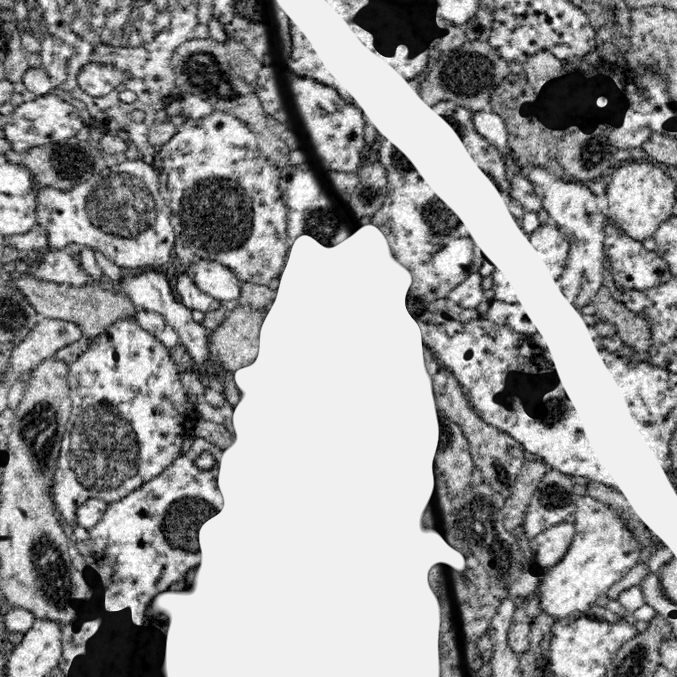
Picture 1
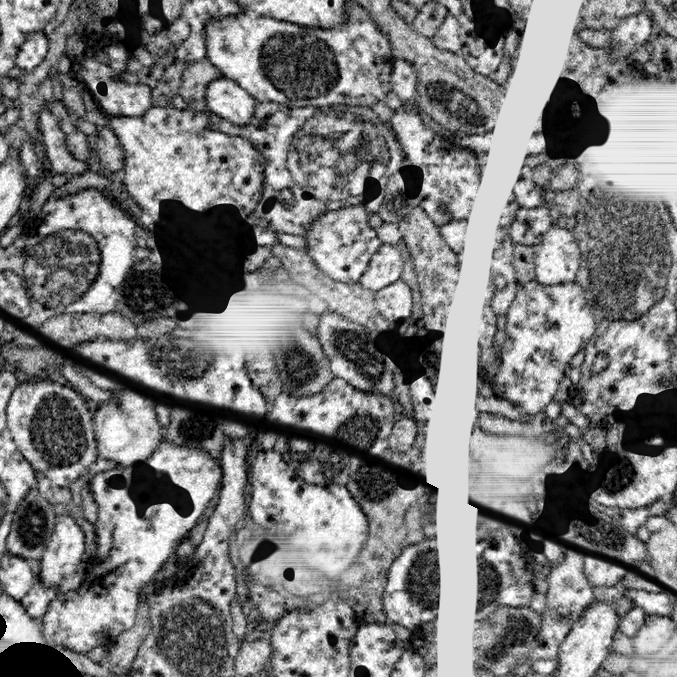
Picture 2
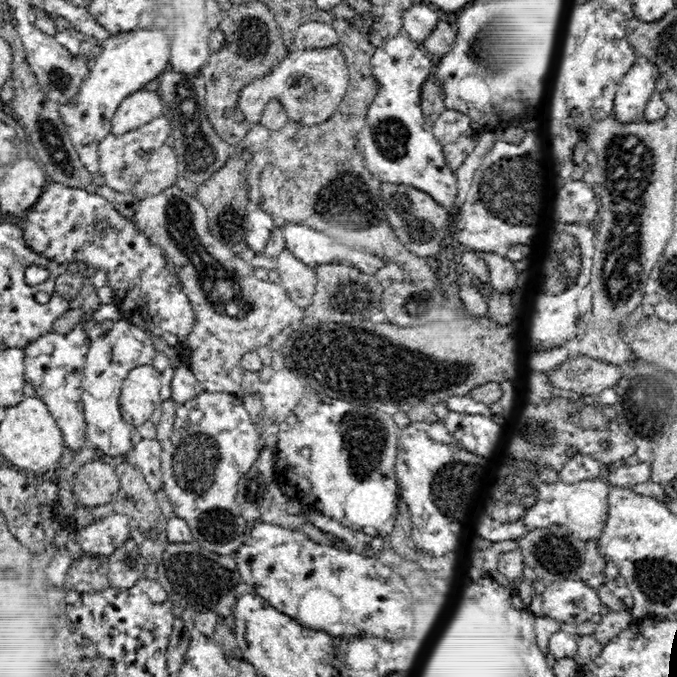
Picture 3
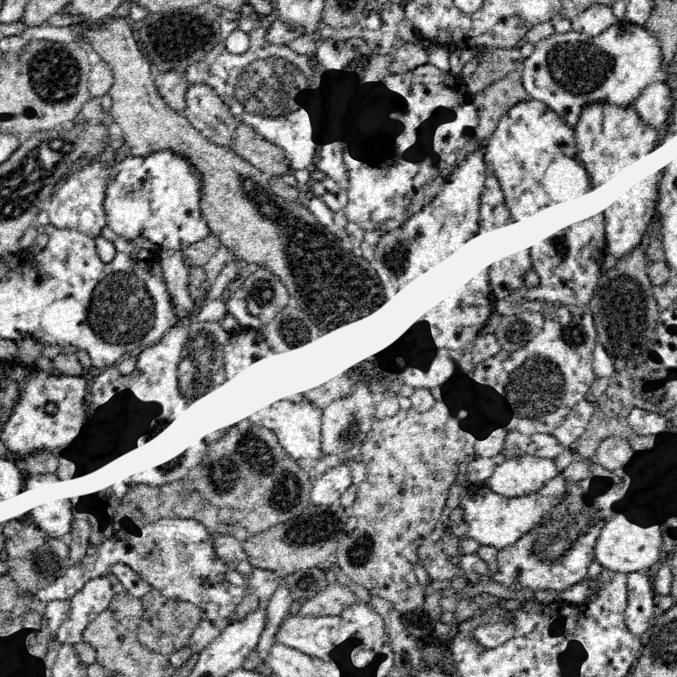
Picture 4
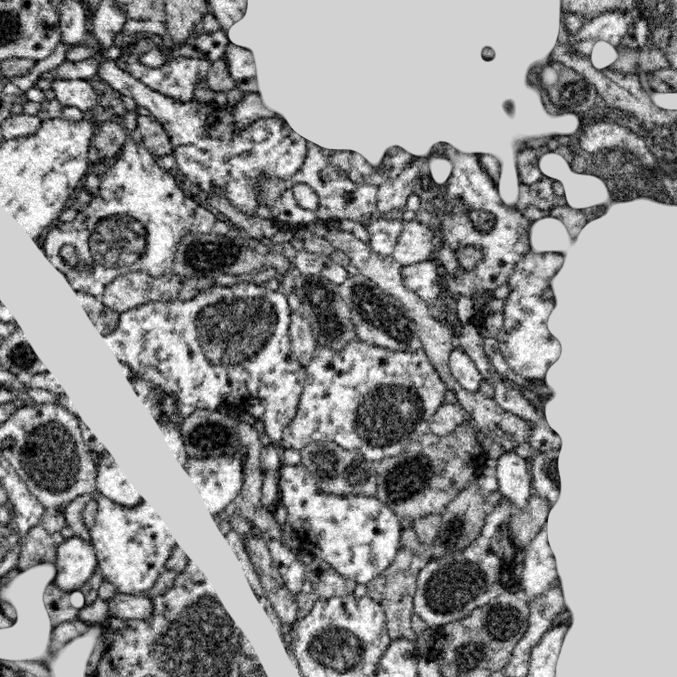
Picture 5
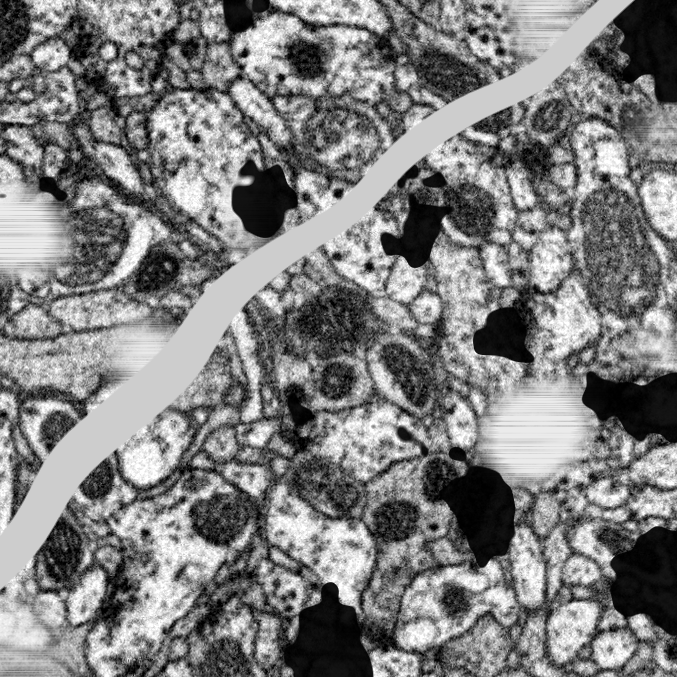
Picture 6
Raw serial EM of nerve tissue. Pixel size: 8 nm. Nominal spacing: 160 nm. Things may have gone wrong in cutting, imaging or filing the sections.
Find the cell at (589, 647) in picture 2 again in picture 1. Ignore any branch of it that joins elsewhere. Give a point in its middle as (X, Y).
(606, 547)

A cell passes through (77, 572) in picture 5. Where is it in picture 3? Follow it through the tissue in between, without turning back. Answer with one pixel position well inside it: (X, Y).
(633, 90)

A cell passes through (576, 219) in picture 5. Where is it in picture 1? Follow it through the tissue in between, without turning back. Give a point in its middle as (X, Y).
(547, 252)

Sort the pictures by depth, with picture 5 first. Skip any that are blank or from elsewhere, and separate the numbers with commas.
5, 2, 6, 4, 3, 1

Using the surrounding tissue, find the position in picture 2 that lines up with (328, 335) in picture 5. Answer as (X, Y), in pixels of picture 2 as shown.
(293, 364)

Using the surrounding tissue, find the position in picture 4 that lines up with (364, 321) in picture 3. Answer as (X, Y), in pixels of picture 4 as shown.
(306, 325)

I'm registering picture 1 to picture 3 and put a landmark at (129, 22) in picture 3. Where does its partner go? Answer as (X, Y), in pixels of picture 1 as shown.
(575, 637)

